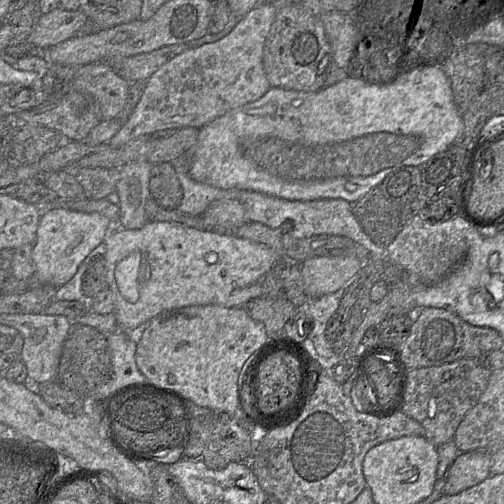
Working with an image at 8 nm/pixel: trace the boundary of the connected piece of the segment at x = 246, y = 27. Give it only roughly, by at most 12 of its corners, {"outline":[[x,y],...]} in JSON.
{"outline":[[277,5],[147,79],[108,144],[200,129],[271,87]]}

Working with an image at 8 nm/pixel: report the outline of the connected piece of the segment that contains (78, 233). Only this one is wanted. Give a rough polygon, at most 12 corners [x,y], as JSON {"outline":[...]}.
{"outline":[[44,209],[33,243],[36,278],[67,283],[104,241],[110,219]]}

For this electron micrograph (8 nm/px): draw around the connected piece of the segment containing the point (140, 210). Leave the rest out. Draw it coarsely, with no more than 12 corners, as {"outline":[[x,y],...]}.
{"outline":[[153,164],[118,169],[121,229],[147,222]]}

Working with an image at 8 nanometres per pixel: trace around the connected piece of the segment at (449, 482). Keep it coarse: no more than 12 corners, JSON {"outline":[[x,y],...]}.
{"outline":[[460,452],[442,494],[457,494],[490,476],[491,454]]}

